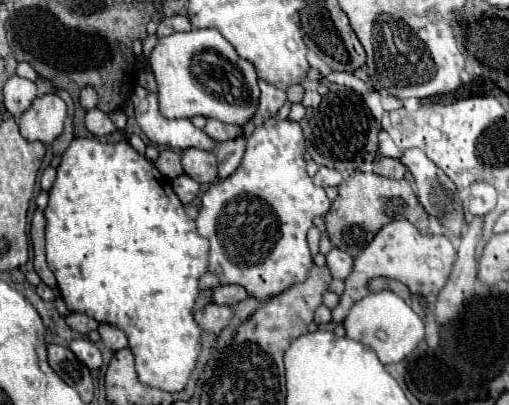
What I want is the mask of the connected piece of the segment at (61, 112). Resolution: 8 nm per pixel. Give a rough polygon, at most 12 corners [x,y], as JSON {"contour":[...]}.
{"contour":[[43,95],[17,119],[27,141],[53,143],[67,105]]}

